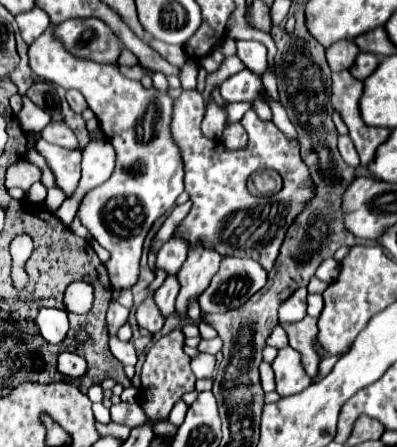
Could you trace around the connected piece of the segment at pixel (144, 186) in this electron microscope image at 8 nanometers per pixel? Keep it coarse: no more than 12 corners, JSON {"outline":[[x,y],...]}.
{"outline":[[50,23],[42,79],[78,89],[116,149],[78,213],[132,287],[148,231],[184,191],[168,93],[78,69]]}

